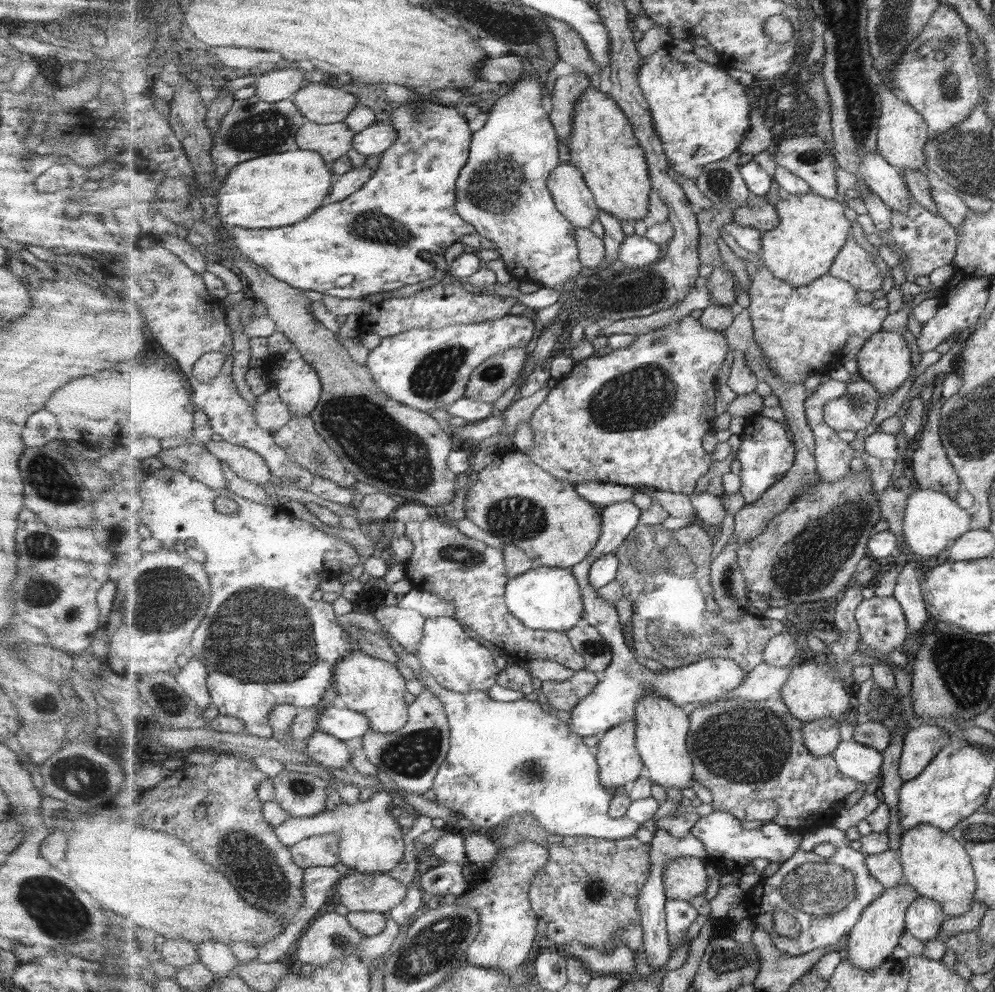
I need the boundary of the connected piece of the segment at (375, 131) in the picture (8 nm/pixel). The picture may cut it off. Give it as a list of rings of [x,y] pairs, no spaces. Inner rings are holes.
[[[390,121],[373,123],[363,132],[356,133],[353,148],[365,156],[383,154],[399,139]]]

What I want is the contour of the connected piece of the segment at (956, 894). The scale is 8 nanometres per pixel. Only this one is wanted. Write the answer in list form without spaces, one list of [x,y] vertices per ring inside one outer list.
[[[919,824],[904,832],[898,850],[904,881],[913,886],[920,897],[939,902],[948,917],[962,916],[971,910],[976,902],[978,879],[972,858],[959,839],[933,824]]]

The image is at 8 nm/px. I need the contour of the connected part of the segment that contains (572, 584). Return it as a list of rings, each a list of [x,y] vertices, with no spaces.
[[[536,565],[517,578],[508,578],[505,595],[509,610],[533,630],[566,632],[580,624],[586,613],[581,593],[572,569]]]

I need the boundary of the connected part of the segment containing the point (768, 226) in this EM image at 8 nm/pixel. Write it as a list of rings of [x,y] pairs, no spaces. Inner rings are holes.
[[[764,197],[751,200],[740,207],[735,207],[733,221],[741,223],[743,227],[755,227],[763,234],[779,226],[781,217],[777,211],[777,206],[767,202]],[[763,200],[763,202],[759,202]]]

